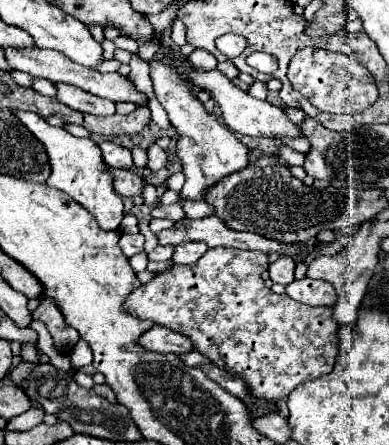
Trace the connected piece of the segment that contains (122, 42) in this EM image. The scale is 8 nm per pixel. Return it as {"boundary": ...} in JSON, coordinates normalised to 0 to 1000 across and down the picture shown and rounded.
{"boundary":[[[303,81],[293,88],[290,94],[293,94],[298,108],[324,112],[324,115],[334,117],[339,124],[357,121],[352,94],[334,85]]]}

